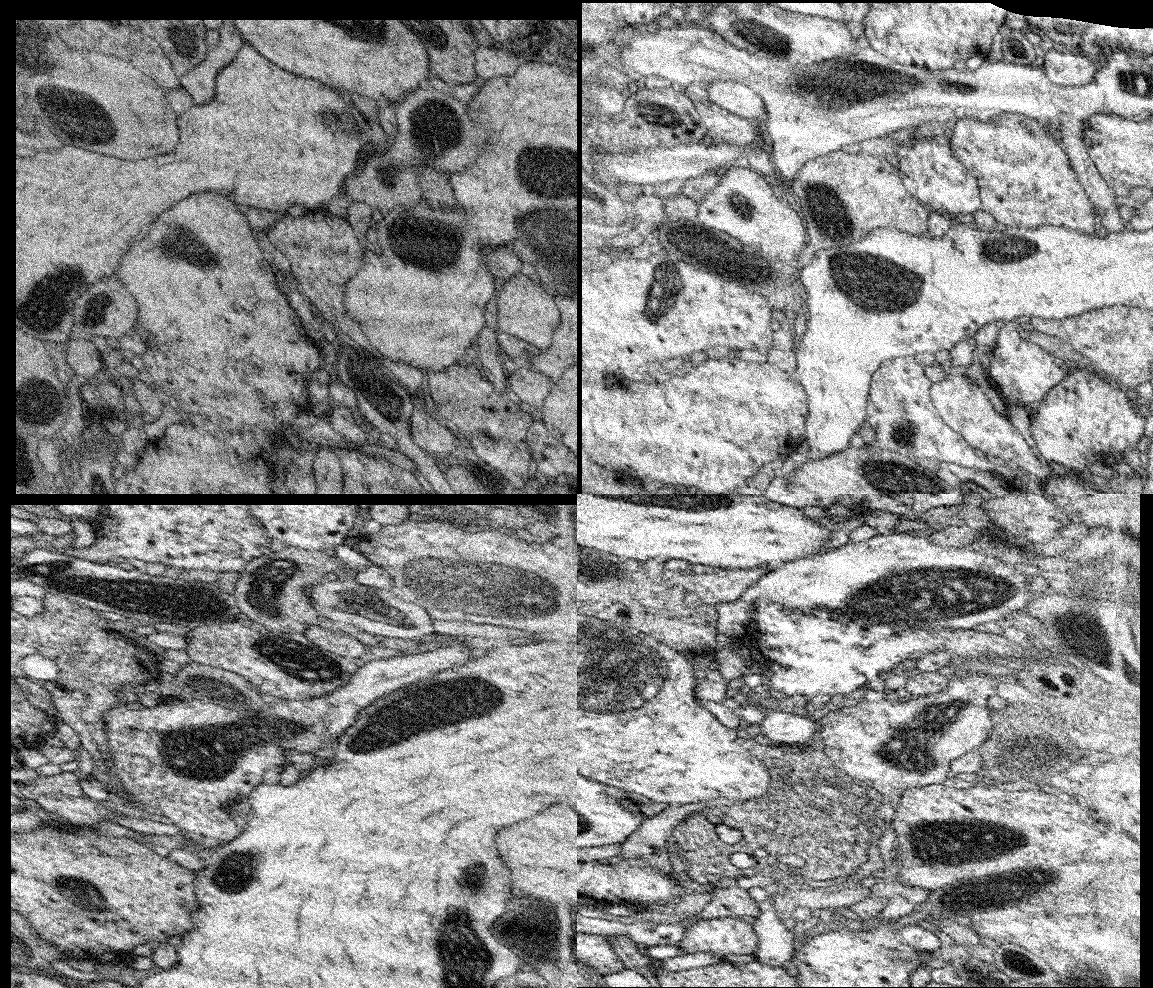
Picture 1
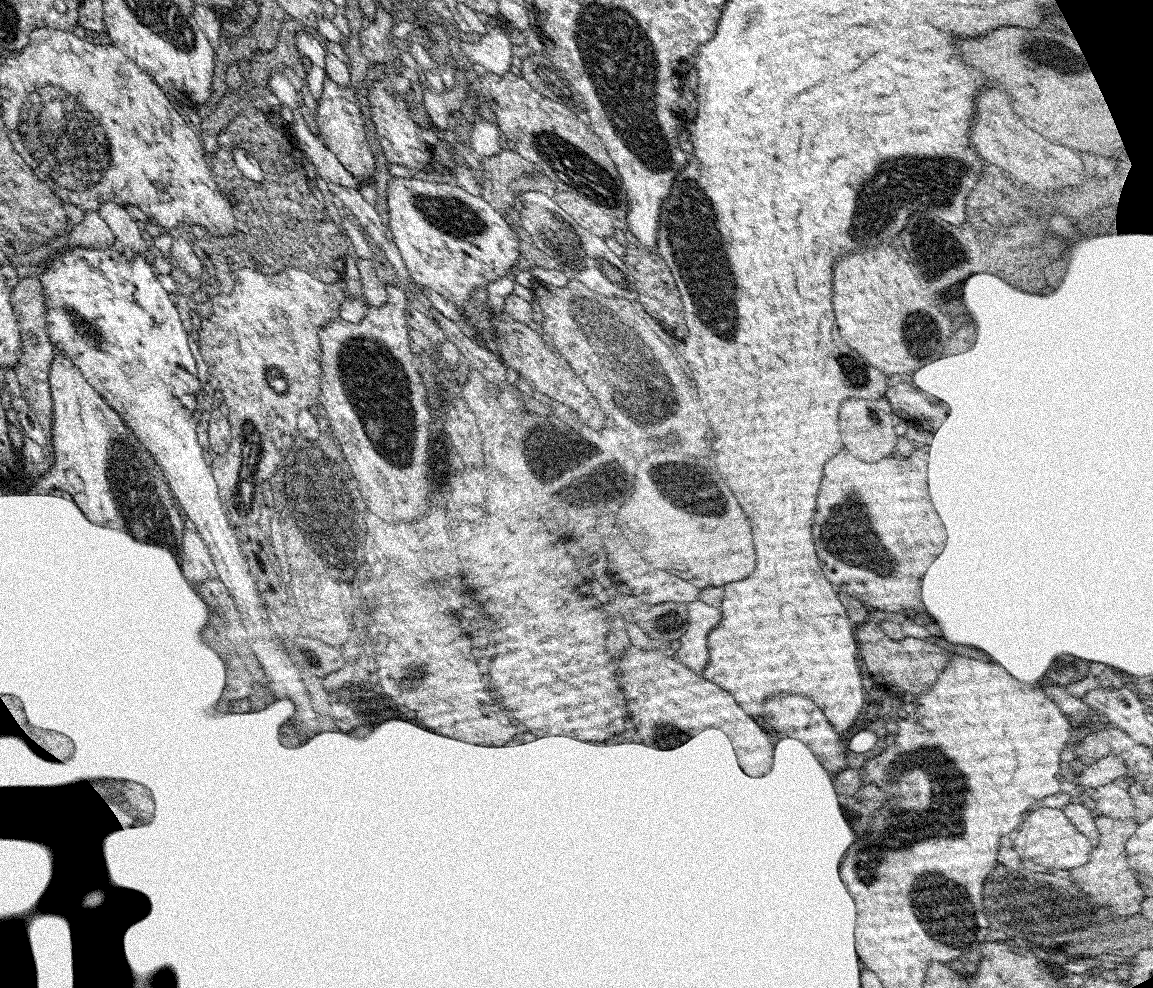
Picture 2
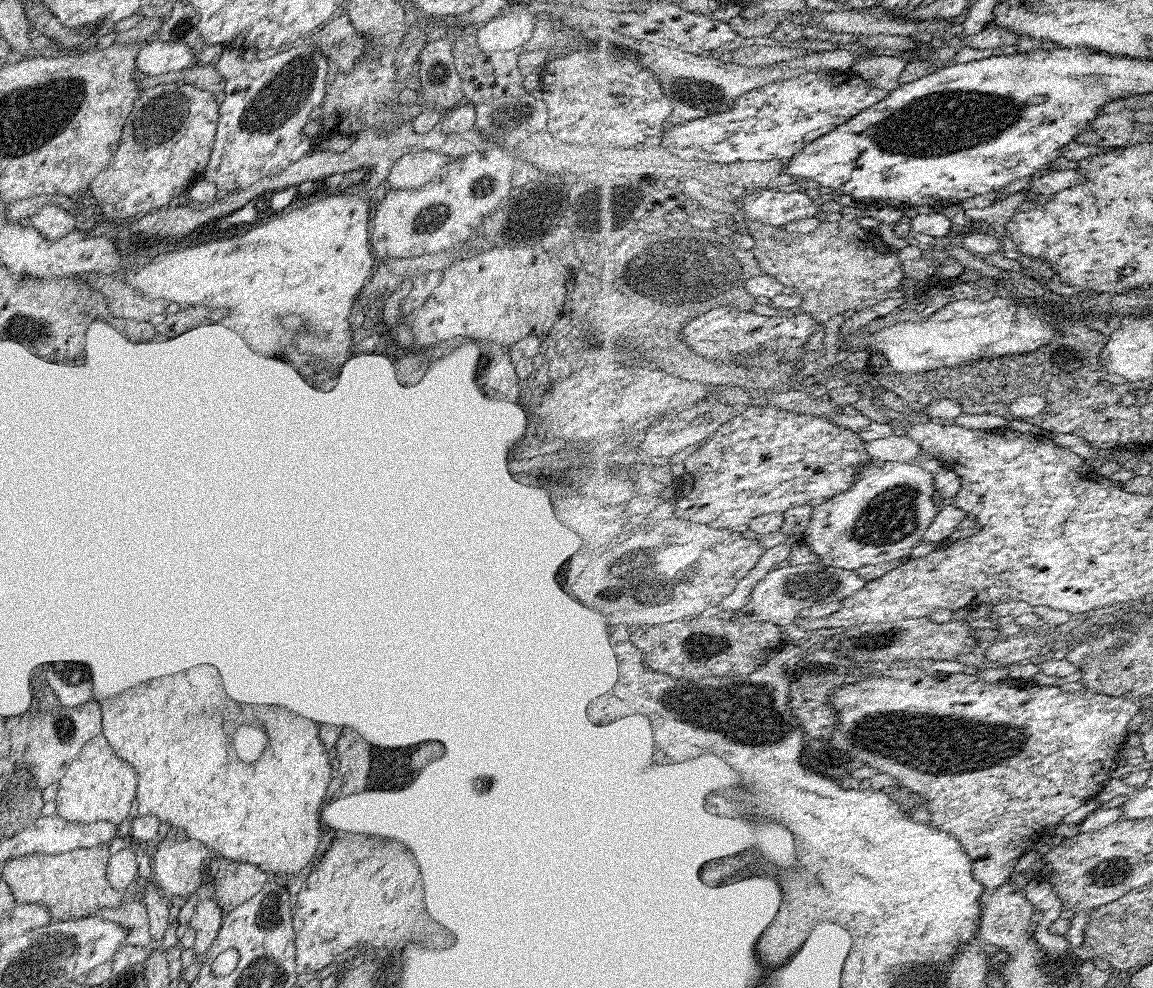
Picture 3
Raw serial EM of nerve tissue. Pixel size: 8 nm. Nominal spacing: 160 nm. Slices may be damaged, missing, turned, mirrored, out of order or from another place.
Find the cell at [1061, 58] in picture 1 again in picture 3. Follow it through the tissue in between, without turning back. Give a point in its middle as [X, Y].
[156, 58]

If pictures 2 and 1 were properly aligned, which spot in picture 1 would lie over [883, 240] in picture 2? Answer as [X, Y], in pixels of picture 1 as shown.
[498, 890]

